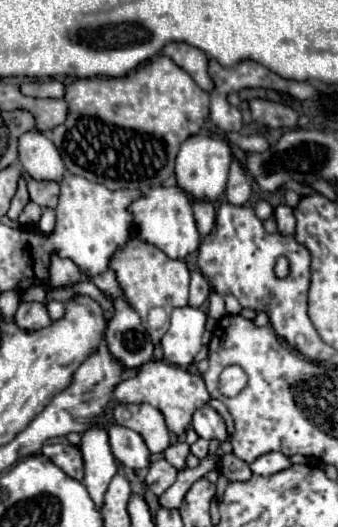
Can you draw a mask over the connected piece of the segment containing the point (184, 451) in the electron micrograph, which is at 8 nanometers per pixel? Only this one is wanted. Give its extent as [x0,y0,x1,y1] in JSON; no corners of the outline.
[163,442,189,470]

